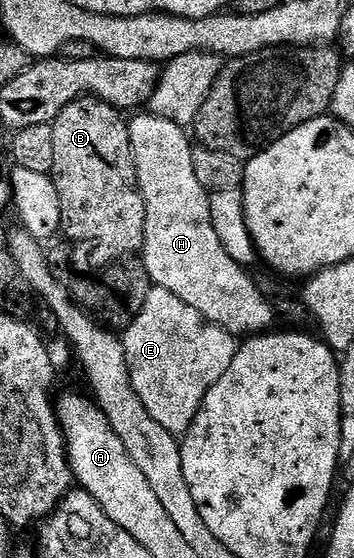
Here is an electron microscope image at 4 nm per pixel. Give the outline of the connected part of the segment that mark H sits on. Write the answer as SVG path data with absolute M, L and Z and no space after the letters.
M143 112L144 114L140 114L137 116L136 119L131 119L131 121L128 122L128 139L130 140L130 144L132 145L132 155L134 156L134 164L136 165L136 178L138 181L140 181L140 194L144 198L144 211L146 212L146 228L144 229L144 245L142 247L142 261L144 264L144 267L146 268L146 272L148 273L149 279L155 285L161 286L162 288L166 288L166 292L174 292L174 296L178 296L178 300L182 300L186 304L190 304L190 308L194 308L197 310L202 317L207 320L207 322L213 322L216 326L221 326L223 330L228 331L229 334L233 336L255 336L257 334L263 334L265 332L271 331L273 329L272 326L272 321L277 321L278 315L275 310L272 309L272 304L271 301L266 297L266 294L263 294L262 291L259 290L258 287L255 286L254 283L252 283L252 278L247 269L245 267L240 266L238 263L235 262L235 260L230 257L230 255L226 252L226 248L222 248L222 240L218 240L218 232L214 232L214 224L212 223L212 217L210 216L210 206L209 206L209 201L210 201L210 195L208 191L204 190L202 188L202 184L198 184L198 176L194 176L194 160L192 159L192 151L194 149L193 143L190 141L188 143L188 138L186 135L186 130L185 127L179 126L178 124L174 124L170 120L166 120L165 118L159 118L158 115L153 114L151 112Z

